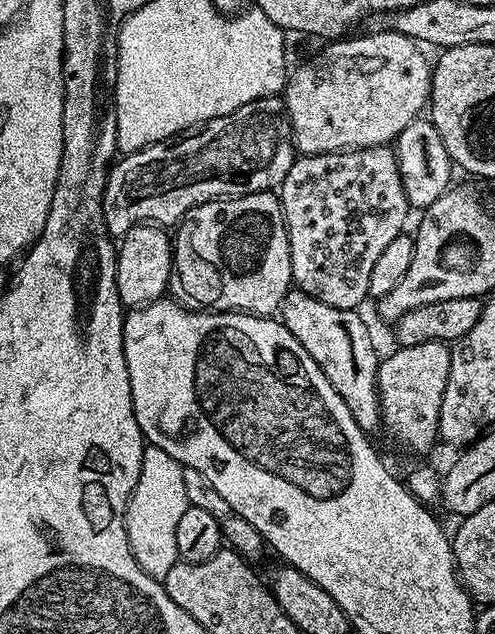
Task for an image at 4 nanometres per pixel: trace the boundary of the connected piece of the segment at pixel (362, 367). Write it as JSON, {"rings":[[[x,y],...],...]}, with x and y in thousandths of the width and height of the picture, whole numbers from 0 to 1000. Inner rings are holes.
{"rings":[[[598,456],[576,464],[564,486],[566,508],[592,527],[596,538],[628,557],[636,576],[653,582],[653,595],[661,595],[661,601],[669,601],[669,614],[693,626],[693,639],[709,645],[709,658],[717,658],[725,677],[754,683],[760,674],[772,672],[770,634],[762,625],[766,558],[754,549],[743,513],[721,495],[719,489],[695,491],[653,481],[653,475]]]}

